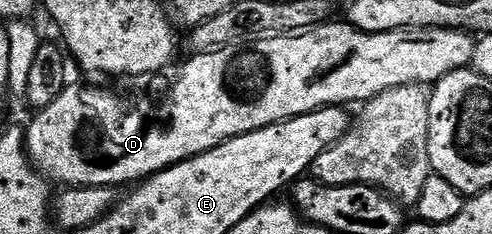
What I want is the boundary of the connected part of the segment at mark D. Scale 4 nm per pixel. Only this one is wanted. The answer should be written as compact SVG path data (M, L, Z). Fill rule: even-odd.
M327 21L321 27L316 27L312 31L303 31L300 35L281 35L271 39L251 39L244 43L232 43L228 47L219 47L216 51L204 51L195 54L194 59L190 59L182 67L182 72L178 75L178 80L170 87L170 92L166 95L166 100L162 104L158 103L138 103L133 107L130 99L126 95L117 95L114 91L109 91L106 87L89 87L86 83L71 82L67 85L58 97L47 108L39 110L31 121L30 127L25 128L26 133L26 154L39 175L51 184L66 183L67 188L72 187L112 187L121 188L121 183L137 184L145 181L151 175L166 170L167 167L175 167L177 163L183 163L186 159L191 159L197 155L208 153L216 149L229 139L235 139L241 135L252 133L256 129L264 129L273 123L282 123L285 119L295 119L297 115L307 115L313 111L320 110L321 107L336 107L339 105L361 105L367 99L375 99L380 93L388 89L397 87L412 87L415 85L434 85L439 79L445 77L453 71L462 68L469 68L474 61L474 46L476 39L471 32L459 31L457 27L433 27L432 29L403 29L401 31L389 31L388 33L364 33L357 31L345 21Z

